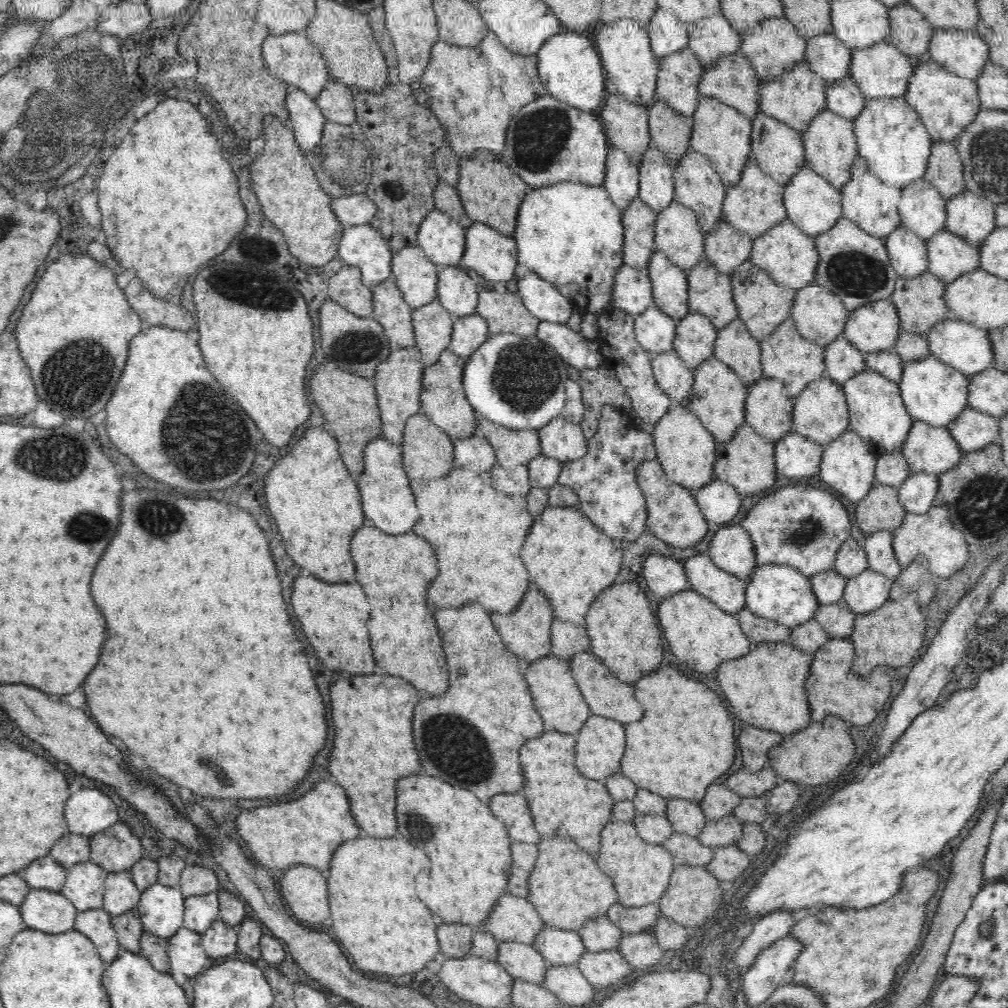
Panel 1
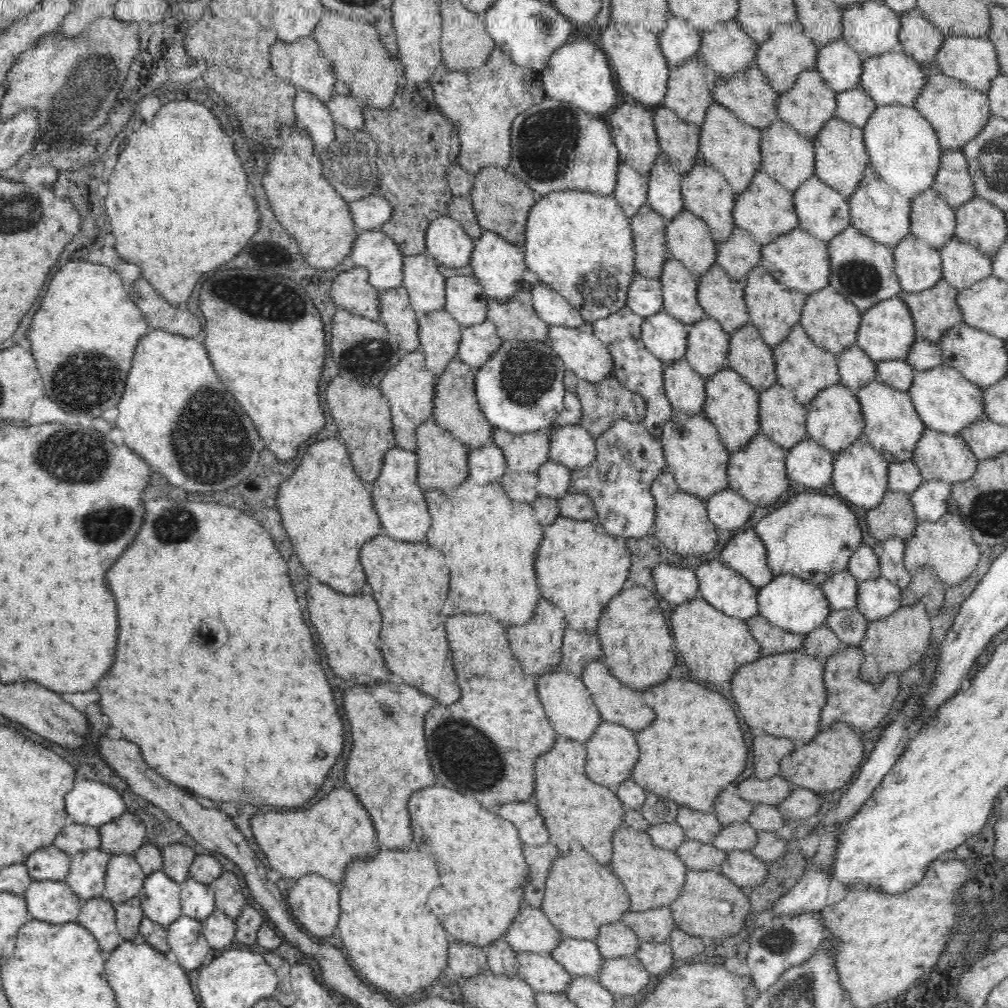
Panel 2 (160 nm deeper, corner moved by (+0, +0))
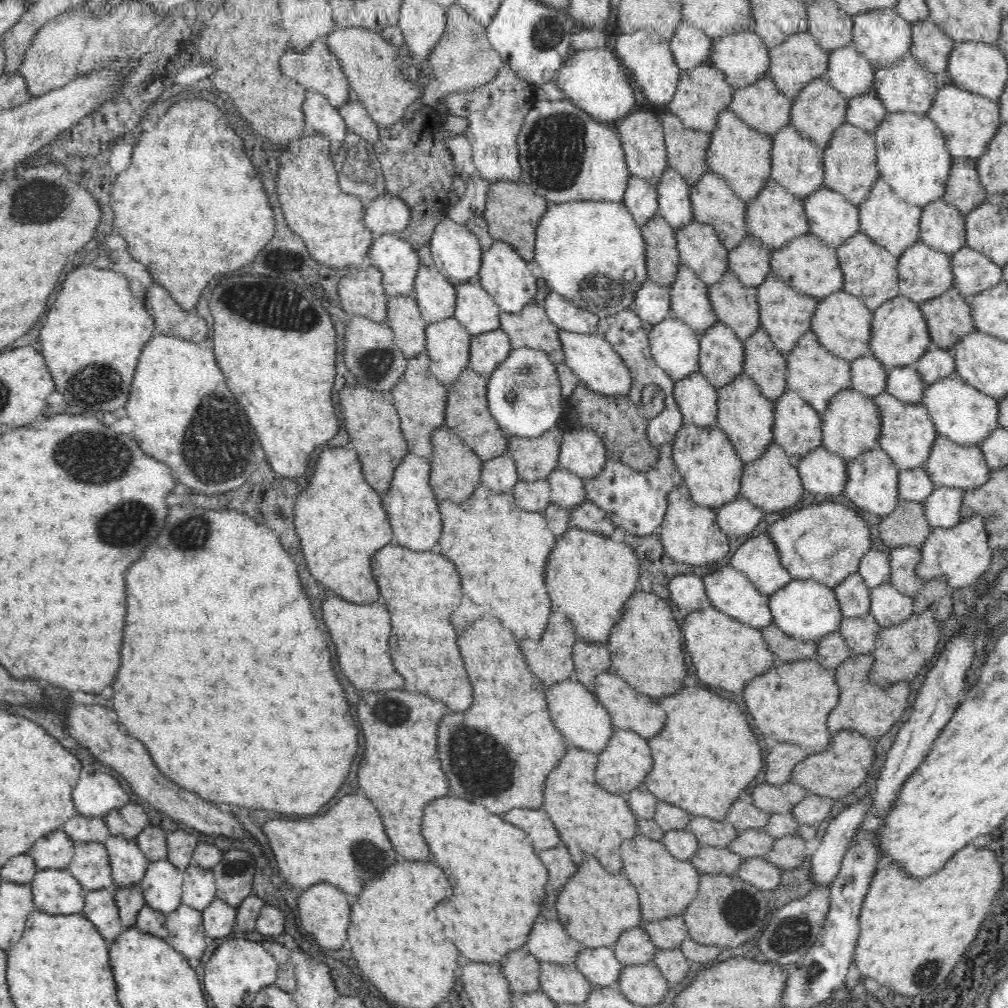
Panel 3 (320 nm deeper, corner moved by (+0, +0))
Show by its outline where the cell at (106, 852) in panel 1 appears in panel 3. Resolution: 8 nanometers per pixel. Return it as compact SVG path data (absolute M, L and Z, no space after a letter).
M132 800L122 808L108 812L104 819L112 835L122 835L128 840L135 839L150 823L143 805L135 804Z

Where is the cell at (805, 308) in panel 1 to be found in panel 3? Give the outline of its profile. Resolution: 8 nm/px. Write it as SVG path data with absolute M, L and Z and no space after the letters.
M840 290L818 302L811 318L811 330L816 333L820 344L824 345L833 355L851 362L871 354L869 340L871 339L872 319L873 311L864 304L861 298Z

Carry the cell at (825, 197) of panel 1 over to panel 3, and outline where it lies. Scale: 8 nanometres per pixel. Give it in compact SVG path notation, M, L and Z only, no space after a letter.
M822 186L802 201L810 232L833 249L861 231L857 206L839 192Z

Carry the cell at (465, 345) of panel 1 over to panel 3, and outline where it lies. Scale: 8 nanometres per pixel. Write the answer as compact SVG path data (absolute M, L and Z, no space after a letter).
M501 328L474 335L469 342L468 368L489 378L512 349L509 336Z

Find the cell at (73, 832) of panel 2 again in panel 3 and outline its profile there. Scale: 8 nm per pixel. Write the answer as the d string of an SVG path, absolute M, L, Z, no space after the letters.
M77 814L61 825L63 831L76 843L102 842L111 835L104 816L84 817Z

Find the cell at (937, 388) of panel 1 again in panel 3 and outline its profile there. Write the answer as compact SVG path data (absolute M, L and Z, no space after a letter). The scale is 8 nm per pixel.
M958 375L932 382L925 387L922 404L935 424L937 434L964 446L981 446L981 442L999 426L999 403L995 398L970 386Z

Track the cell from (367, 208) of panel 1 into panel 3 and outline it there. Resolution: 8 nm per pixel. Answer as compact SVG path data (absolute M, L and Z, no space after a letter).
M392 194L376 197L365 206L365 225L374 233L385 235L404 230L409 222L409 205Z

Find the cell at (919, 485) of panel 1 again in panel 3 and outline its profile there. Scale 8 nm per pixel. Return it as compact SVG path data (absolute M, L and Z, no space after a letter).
M936 487L936 490L929 494L929 497L923 503L925 508L925 518L928 520L931 528L952 528L958 526L966 515L961 506L964 505L965 491L951 487Z

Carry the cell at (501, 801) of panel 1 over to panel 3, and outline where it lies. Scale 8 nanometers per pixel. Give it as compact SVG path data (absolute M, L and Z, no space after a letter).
M543 808L538 810L512 809L502 817L506 822L526 831L531 838L532 846L538 851L553 849L562 844L552 819Z

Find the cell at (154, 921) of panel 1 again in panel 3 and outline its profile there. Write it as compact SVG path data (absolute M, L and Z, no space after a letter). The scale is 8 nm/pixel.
M167 858L150 861L138 885L147 905L157 912L167 915L183 903L183 872Z

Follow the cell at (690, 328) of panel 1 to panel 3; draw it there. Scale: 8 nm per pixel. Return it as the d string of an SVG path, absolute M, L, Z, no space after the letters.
M716 323L699 341L699 371L715 387L723 387L743 373L743 343L728 326Z

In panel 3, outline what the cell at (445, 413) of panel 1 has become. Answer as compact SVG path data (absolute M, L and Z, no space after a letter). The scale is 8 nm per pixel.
M464 369L459 374L457 381L447 389L445 426L456 433L466 444L469 444L472 451L483 462L508 454L508 435L493 420L487 405L487 377L475 370Z

